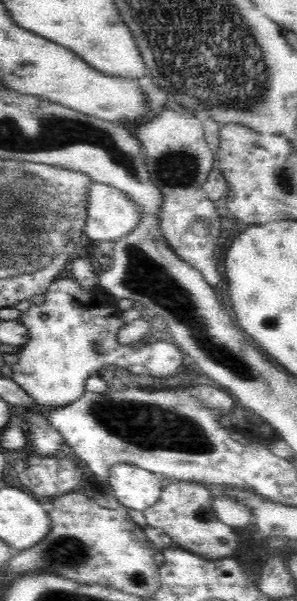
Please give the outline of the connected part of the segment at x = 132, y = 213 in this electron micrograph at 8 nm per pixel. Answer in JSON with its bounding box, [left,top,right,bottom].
[83,183,142,245]

